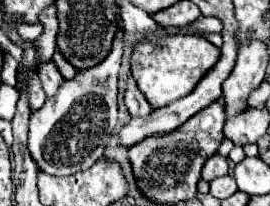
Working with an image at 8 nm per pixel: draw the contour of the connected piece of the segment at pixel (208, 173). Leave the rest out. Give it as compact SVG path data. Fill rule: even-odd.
M218 152L208 156L204 168L202 168L202 178L204 180L214 180L216 176L226 176L228 174L228 160L224 156L220 156Z

